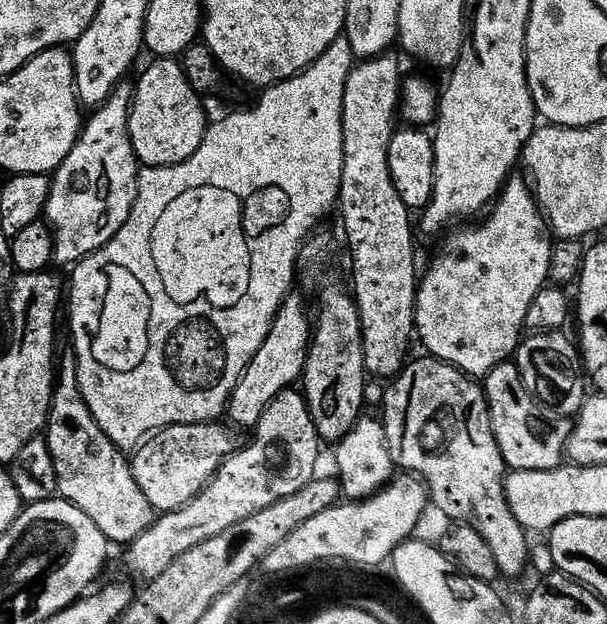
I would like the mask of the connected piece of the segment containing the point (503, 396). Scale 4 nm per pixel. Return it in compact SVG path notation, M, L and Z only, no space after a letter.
M507 360L496 364L481 379L482 391L488 400L488 416L492 420L492 436L496 436L496 444L500 448L500 456L506 461L510 470L547 470L553 466L561 466L566 453L566 441L570 439L571 419L564 414L557 414L551 406L546 406L526 391L518 375L518 367Z

